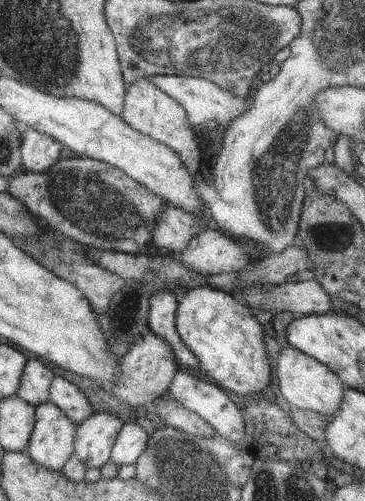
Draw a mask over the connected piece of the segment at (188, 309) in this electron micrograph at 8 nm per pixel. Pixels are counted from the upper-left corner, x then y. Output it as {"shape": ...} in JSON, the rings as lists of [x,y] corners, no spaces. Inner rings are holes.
{"shape":[[[209,285],[188,289],[184,295],[179,297],[176,320],[177,332],[179,332],[181,340],[197,356],[200,369],[205,370],[207,375],[213,377],[219,387],[247,398],[256,396],[271,383],[273,373],[266,352],[263,330],[265,325],[255,318],[249,305],[237,303],[233,294]]]}

